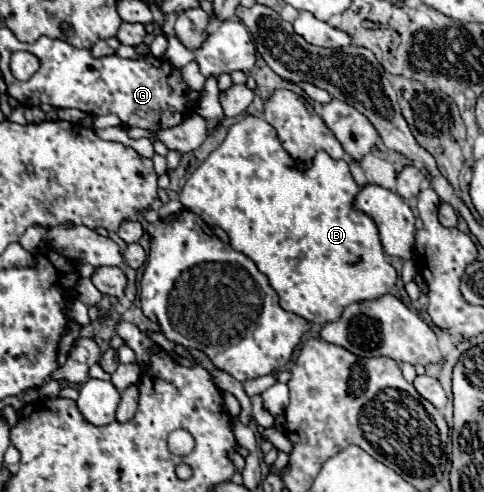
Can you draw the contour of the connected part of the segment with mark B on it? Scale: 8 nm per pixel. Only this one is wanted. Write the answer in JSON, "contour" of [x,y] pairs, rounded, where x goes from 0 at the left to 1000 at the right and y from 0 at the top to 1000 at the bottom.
{"contour":[[[510,232],[473,260],[457,297],[395,354],[370,394],[370,411],[428,455],[448,455],[469,472],[473,496],[514,520],[556,565],[585,630],[610,634],[638,654],[671,659],[696,650],[705,630],[729,614],[771,610],[808,593],[820,553],[791,512],[775,451],[729,423],[742,374],[729,366],[717,329],[655,309],[630,346],[618,346],[614,333],[618,325],[581,301],[564,256]]]}

